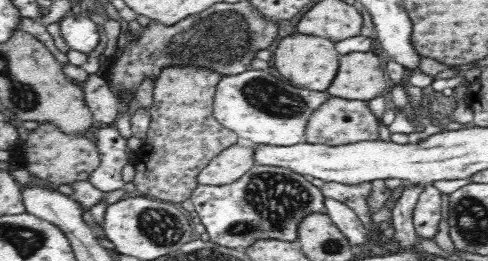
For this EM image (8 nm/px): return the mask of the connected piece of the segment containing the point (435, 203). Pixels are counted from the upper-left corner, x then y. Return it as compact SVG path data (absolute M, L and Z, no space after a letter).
M426 184L413 211L413 224L418 236L432 239L438 233L441 204L441 192L433 184Z

